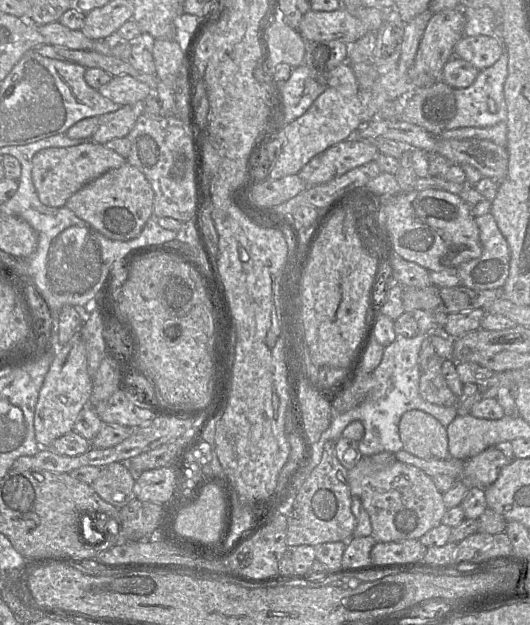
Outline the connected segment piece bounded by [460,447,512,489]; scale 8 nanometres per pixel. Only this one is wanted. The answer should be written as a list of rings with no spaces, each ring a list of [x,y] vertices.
[[[489,447],[476,456],[464,460],[464,472],[460,480],[468,487],[486,489],[497,479],[501,468],[511,461],[500,450]]]

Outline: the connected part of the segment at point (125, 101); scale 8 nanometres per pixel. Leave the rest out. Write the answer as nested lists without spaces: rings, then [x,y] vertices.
[[[130,75],[115,76],[101,86],[98,92],[105,98],[121,106],[132,106],[150,96],[153,91]]]

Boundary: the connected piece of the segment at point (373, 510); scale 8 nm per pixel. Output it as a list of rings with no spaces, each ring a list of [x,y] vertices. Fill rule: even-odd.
[[[362,456],[360,461],[348,470],[348,480],[352,496],[360,498],[370,516],[372,536],[376,542],[419,539],[442,523],[447,510],[443,493],[438,491],[432,477],[411,464],[395,461],[392,465],[380,465],[374,462],[372,457]]]

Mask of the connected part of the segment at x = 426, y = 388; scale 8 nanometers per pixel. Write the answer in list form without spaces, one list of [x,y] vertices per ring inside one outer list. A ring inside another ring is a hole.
[[[435,354],[429,361],[427,368],[420,370],[419,394],[423,400],[444,407],[456,406],[459,398],[449,389],[442,374],[443,359]]]

